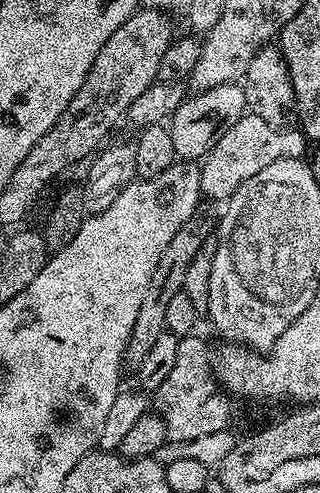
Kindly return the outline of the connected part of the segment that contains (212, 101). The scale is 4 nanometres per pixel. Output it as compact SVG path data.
M240 82L227 85L215 85L215 89L190 94L175 109L167 126L171 133L171 142L175 144L175 153L181 161L200 161L219 142L219 137L247 114L245 88Z

